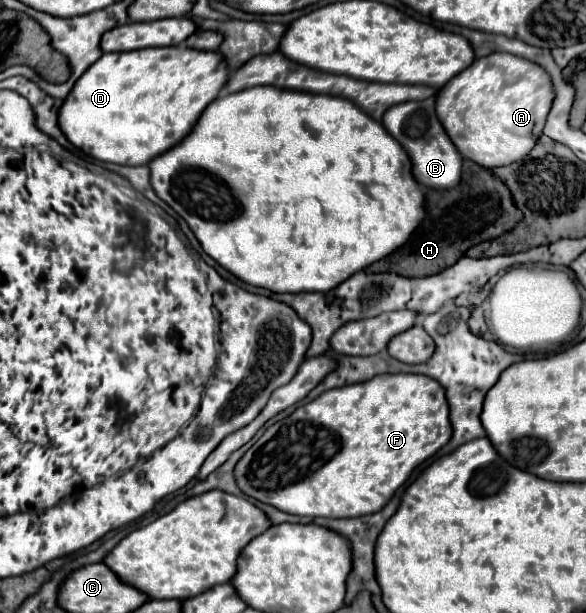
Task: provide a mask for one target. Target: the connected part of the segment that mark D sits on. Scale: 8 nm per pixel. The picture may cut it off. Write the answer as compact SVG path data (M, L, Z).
M183 45L151 47L131 53L103 53L71 87L59 107L59 129L85 155L115 165L145 165L155 155L175 147L195 125L203 109L227 81L223 57L215 51L197 51Z

